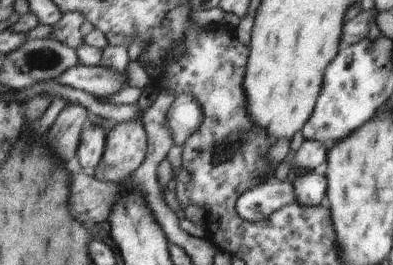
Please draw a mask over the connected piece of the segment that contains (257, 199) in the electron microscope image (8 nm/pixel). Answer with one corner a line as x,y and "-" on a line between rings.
272,177
238,197
236,209
241,219
256,222
266,219
288,203
295,203
294,187
288,181

